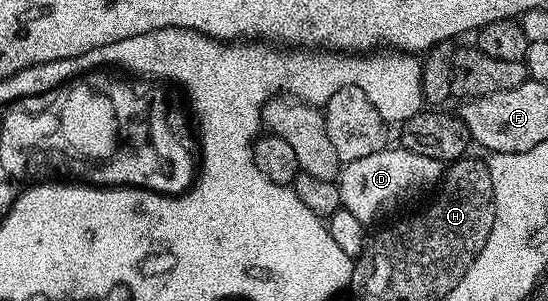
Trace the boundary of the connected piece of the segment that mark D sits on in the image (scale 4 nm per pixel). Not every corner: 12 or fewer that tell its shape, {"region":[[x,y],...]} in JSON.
{"region":[[402,148],[340,169],[342,209],[371,224],[444,163]]}

